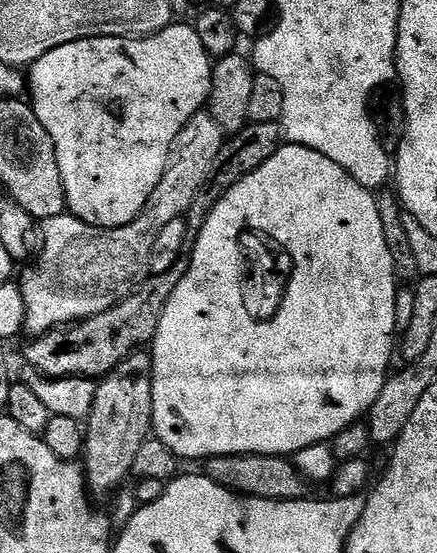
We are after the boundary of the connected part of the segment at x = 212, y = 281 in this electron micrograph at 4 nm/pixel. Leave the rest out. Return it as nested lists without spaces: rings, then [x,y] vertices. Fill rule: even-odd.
[[[285,143],[276,149],[276,153],[265,164],[258,166],[258,170],[246,174],[246,178],[242,178],[235,184],[216,203],[214,210],[210,210],[202,230],[195,233],[194,243],[191,245],[191,248],[193,247],[192,261],[187,261],[182,282],[178,282],[174,294],[170,294],[170,302],[166,302],[166,310],[162,310],[162,318],[158,322],[156,336],[150,345],[150,355],[152,357],[152,431],[155,439],[161,440],[177,458],[181,461],[197,460],[197,462],[212,460],[216,456],[282,456],[292,458],[295,457],[297,452],[306,450],[306,446],[314,446],[315,444],[335,440],[342,430],[346,430],[350,425],[357,423],[361,417],[372,409],[378,394],[382,394],[384,384],[388,381],[390,375],[388,367],[392,364],[392,356],[394,360],[394,337],[398,332],[398,326],[394,322],[398,281],[394,270],[394,258],[390,258],[390,246],[386,246],[386,230],[382,226],[382,218],[378,214],[376,202],[377,197],[369,189],[363,188],[358,181],[350,178],[350,174],[346,174],[346,170],[342,170],[342,166],[330,162],[330,158],[326,158],[306,146]]]

